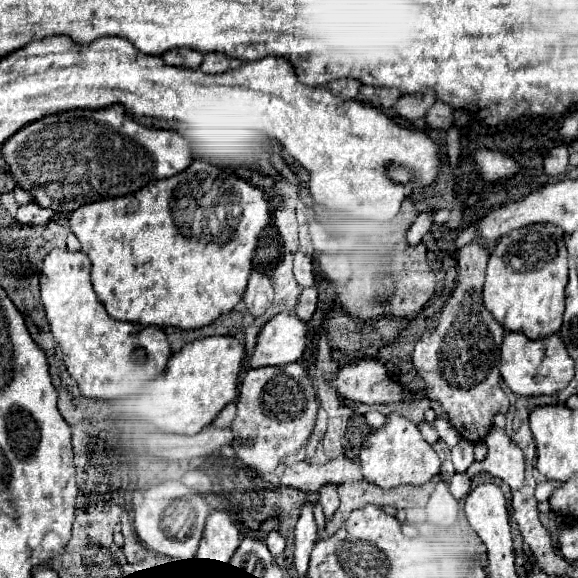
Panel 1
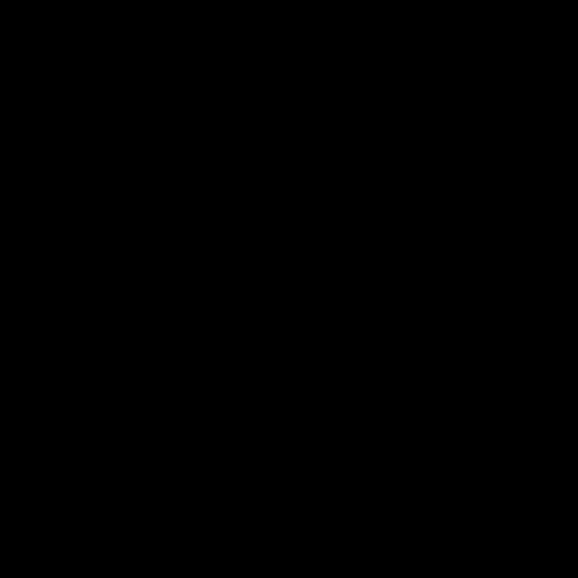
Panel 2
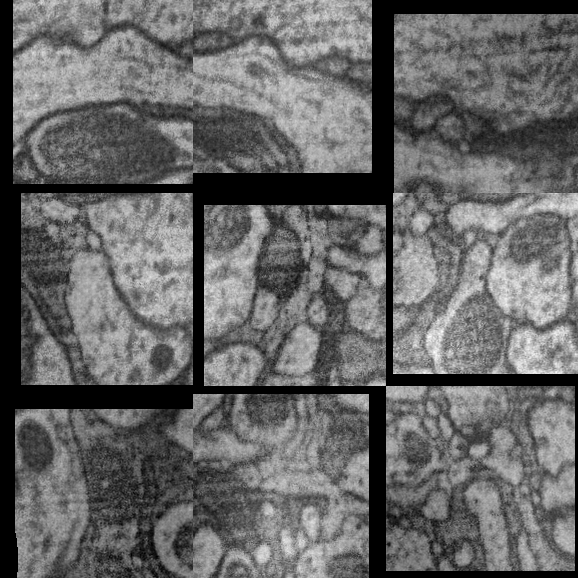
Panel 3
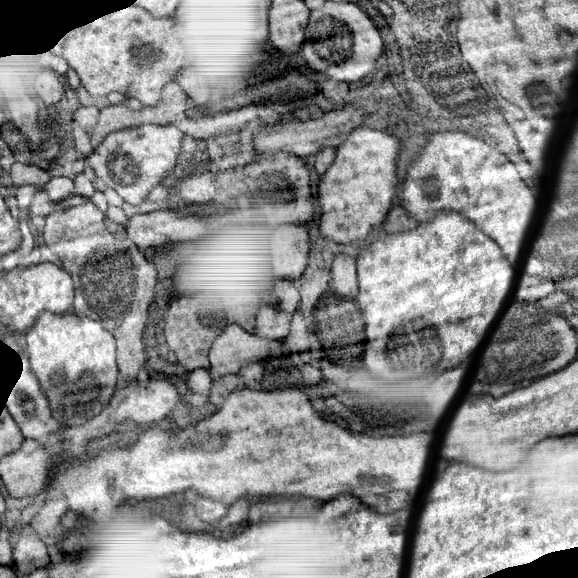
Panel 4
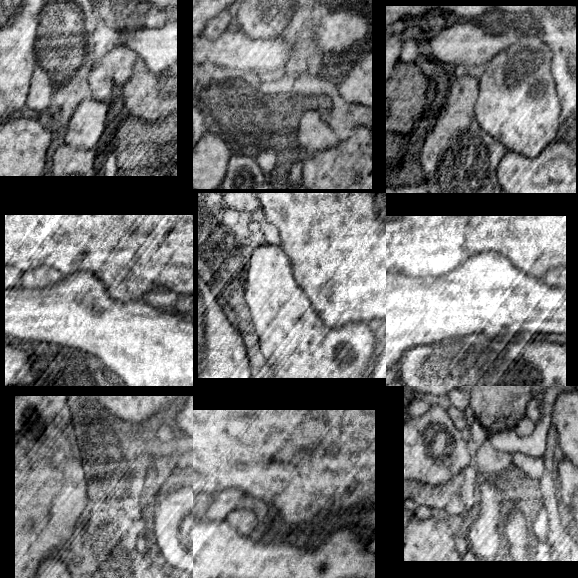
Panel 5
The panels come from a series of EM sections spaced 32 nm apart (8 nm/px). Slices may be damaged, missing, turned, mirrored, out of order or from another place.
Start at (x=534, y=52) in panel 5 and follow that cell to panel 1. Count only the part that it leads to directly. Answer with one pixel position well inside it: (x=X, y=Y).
(x=525, y=287)

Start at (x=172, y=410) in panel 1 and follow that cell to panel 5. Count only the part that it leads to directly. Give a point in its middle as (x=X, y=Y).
(x=12, y=158)

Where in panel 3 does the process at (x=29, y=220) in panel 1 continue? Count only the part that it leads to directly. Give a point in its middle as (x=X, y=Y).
(x=57, y=210)

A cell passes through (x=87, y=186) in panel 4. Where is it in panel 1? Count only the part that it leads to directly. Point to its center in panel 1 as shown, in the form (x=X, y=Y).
(x=462, y=454)

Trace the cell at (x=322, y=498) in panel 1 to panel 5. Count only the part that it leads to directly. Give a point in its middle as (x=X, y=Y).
(x=314, y=136)

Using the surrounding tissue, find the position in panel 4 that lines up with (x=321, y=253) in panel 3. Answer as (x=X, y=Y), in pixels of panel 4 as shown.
(x=301, y=348)

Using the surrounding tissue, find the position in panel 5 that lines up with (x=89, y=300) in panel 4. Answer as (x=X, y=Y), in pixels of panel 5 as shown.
(x=485, y=154)

